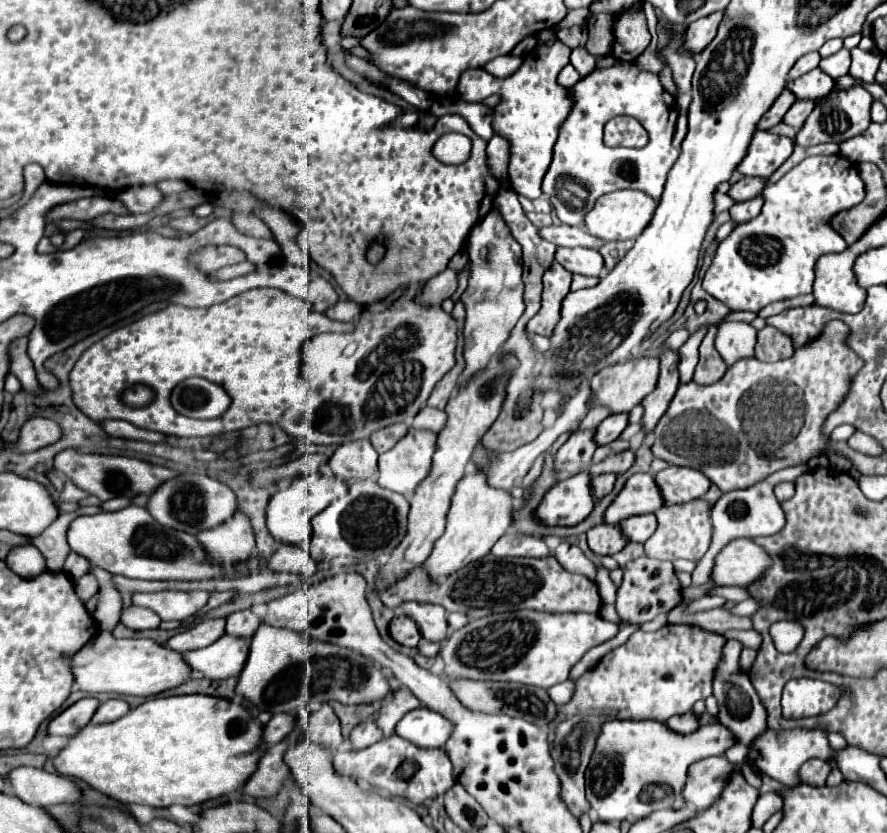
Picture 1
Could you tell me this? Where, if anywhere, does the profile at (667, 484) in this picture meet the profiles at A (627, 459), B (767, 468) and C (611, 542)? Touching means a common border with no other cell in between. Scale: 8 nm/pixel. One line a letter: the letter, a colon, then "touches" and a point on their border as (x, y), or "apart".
A: apart
B: touches (694, 469)
C: apart

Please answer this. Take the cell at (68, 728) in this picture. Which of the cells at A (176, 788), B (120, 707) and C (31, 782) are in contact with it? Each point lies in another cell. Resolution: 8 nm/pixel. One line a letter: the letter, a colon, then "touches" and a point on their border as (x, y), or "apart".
A: touches (81, 729)
B: touches (94, 713)
C: apart

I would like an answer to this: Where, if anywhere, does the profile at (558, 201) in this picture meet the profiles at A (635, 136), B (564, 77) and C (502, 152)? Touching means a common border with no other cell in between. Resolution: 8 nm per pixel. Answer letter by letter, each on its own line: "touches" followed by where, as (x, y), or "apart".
A: touches (626, 146)
B: touches (575, 83)
C: apart

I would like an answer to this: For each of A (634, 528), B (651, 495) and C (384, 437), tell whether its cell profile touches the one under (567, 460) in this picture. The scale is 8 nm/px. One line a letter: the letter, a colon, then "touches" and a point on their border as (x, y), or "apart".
A: apart
B: apart
C: apart

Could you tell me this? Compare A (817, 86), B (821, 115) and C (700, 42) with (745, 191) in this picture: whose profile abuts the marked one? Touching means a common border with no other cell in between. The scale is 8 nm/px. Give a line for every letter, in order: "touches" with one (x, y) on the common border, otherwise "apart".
A: apart
B: apart
C: apart

